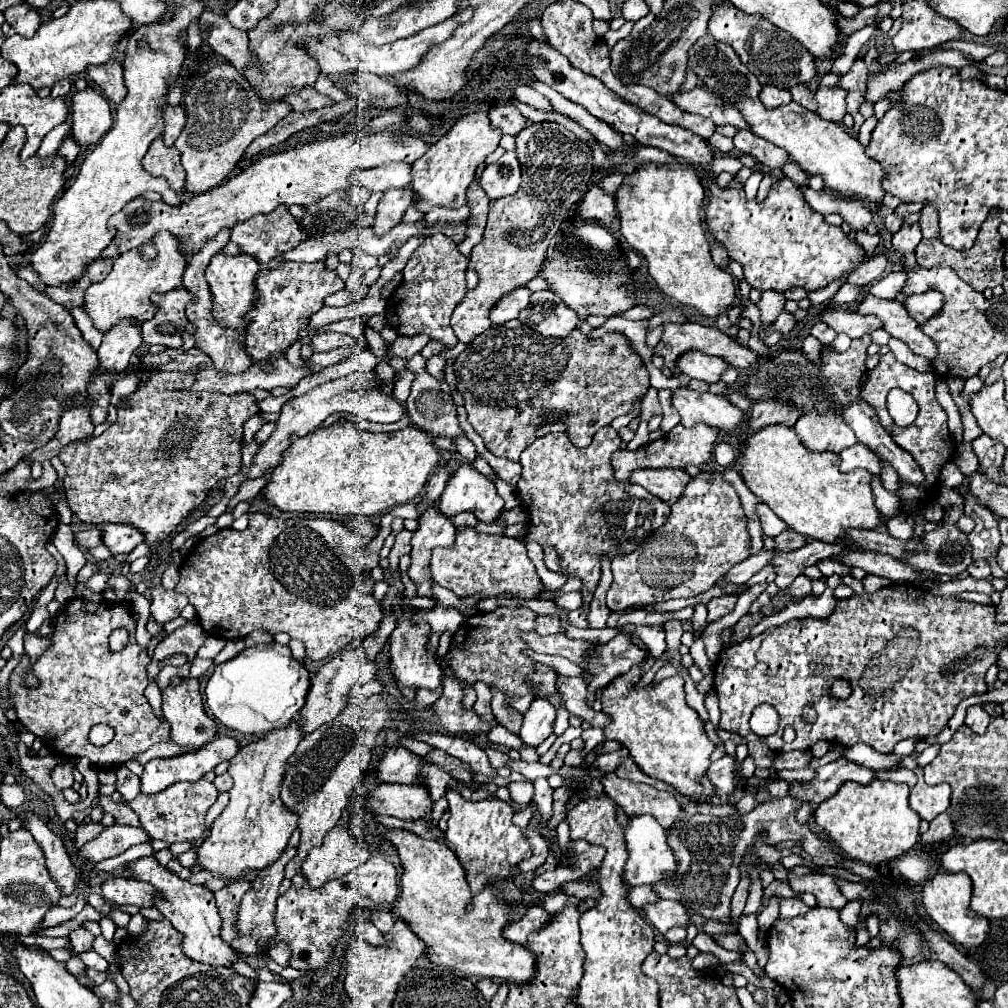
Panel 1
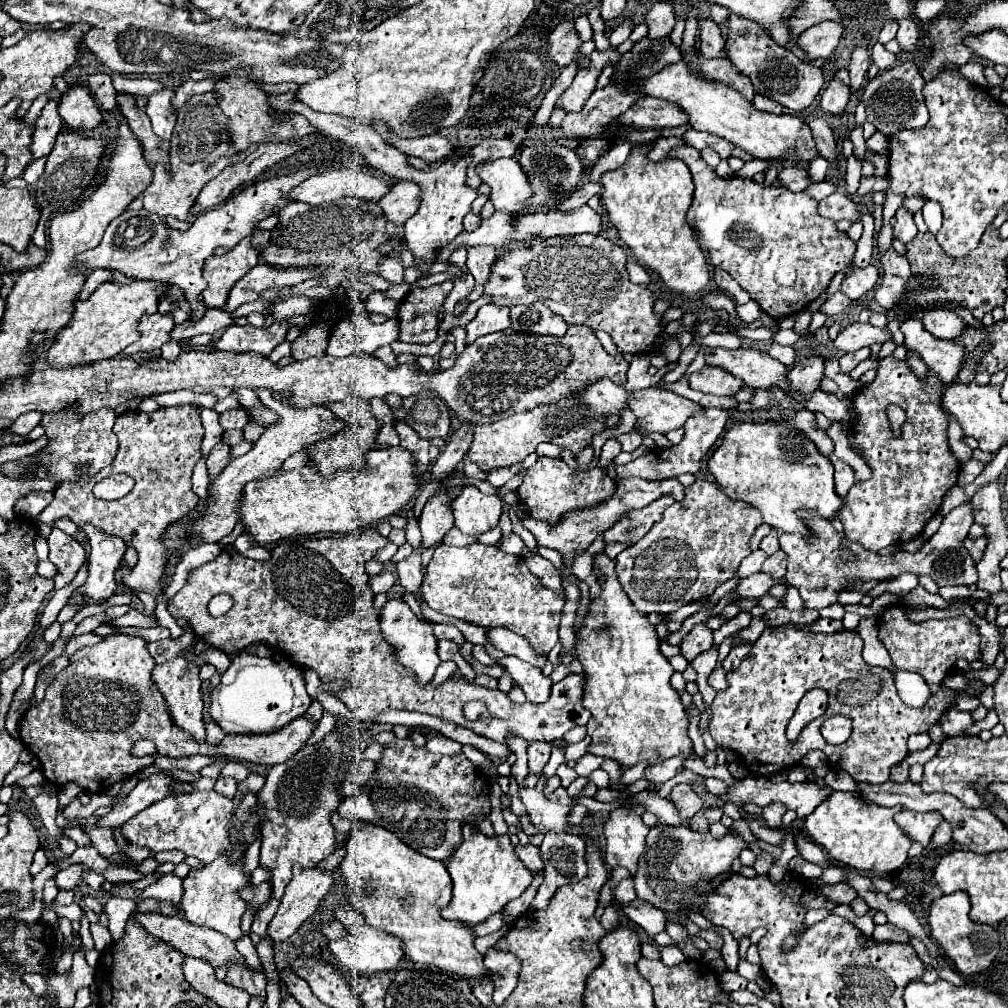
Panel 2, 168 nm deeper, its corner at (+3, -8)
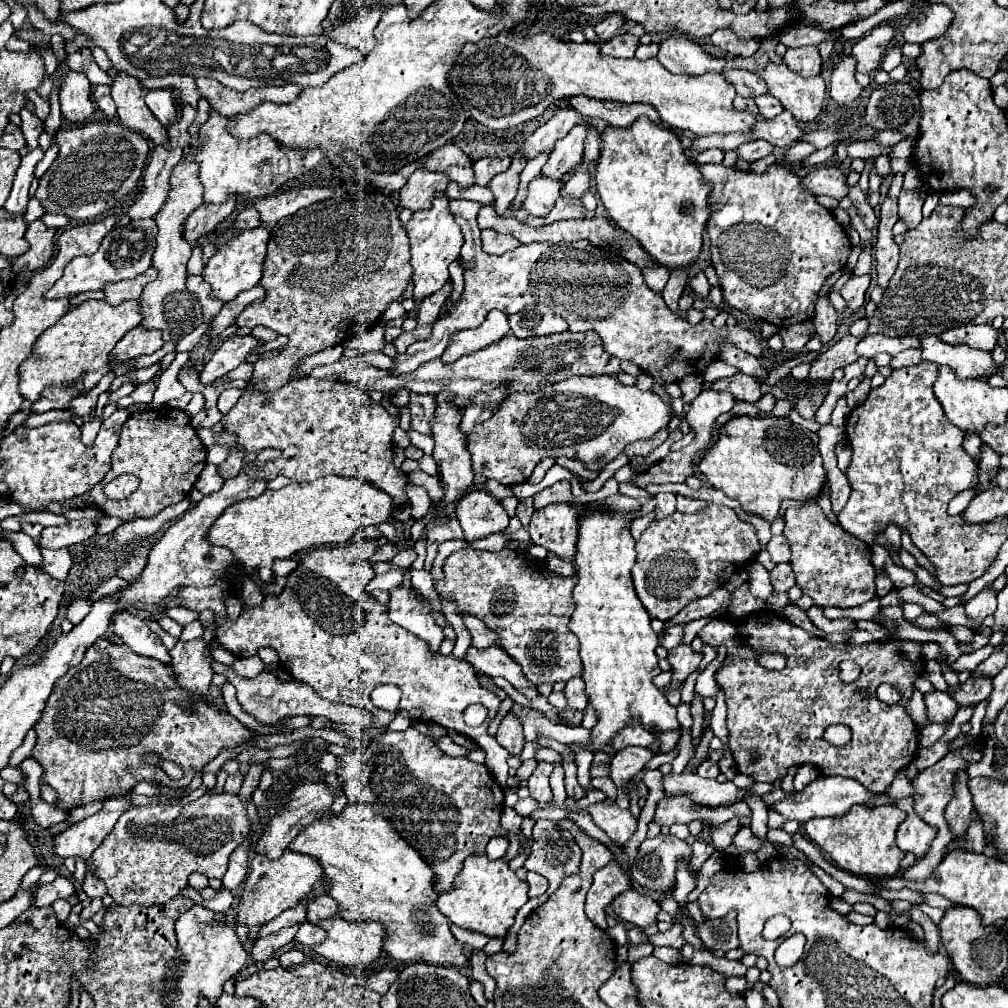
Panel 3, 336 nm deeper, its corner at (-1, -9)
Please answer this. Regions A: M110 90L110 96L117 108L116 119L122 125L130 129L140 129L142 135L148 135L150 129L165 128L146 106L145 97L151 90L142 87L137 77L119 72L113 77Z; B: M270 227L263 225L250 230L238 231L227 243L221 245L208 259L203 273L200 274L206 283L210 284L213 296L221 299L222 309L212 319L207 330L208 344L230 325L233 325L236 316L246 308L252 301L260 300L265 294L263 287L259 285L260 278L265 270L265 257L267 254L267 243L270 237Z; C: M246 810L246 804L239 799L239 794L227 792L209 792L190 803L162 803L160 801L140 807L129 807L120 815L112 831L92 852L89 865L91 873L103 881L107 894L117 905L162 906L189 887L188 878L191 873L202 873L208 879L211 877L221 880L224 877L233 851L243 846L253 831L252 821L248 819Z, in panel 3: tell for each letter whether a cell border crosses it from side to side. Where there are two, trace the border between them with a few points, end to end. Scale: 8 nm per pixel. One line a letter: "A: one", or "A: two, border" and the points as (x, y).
A: one
B: two, border (258, 285), (242, 290), (229, 300), (223, 302)
C: one

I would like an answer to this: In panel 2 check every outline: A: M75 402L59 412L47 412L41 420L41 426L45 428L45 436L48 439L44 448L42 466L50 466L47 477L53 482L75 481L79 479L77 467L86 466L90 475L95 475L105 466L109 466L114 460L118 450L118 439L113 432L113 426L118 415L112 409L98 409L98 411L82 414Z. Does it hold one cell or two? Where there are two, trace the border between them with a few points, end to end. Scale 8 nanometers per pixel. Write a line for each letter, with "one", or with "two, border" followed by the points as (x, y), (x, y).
A: one

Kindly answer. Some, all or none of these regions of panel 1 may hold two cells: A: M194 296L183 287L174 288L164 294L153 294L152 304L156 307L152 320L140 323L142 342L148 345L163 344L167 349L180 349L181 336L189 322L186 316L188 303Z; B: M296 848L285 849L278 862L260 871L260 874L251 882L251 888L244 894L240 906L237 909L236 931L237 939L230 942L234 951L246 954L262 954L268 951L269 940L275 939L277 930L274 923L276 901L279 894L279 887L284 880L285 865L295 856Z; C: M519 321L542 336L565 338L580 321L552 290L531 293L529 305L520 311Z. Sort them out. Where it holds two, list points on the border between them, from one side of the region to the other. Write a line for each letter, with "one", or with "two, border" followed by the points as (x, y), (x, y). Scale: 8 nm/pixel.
A: one
B: one
C: one

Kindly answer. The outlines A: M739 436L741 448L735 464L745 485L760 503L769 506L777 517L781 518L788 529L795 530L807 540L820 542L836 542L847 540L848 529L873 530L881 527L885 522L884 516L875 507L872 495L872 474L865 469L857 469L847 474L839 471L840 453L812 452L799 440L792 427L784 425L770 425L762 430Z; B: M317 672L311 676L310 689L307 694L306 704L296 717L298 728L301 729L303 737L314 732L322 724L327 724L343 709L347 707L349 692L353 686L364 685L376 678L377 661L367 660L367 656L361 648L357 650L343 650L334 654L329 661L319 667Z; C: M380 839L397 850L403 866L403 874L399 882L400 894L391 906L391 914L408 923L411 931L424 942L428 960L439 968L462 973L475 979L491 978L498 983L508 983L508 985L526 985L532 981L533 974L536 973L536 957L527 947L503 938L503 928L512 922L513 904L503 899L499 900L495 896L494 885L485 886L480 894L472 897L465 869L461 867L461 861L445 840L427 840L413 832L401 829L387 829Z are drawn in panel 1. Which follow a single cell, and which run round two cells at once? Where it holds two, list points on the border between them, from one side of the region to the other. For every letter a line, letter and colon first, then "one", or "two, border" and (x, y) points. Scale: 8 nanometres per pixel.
A: one
B: one
C: one

